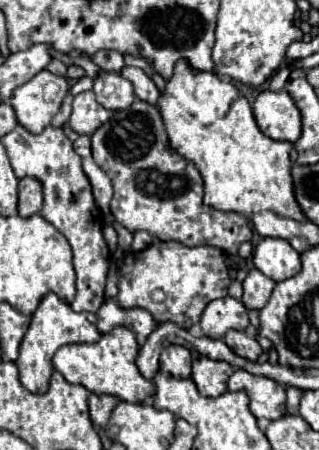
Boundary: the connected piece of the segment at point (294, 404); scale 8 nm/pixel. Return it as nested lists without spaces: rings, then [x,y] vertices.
[[[290,386],[290,388],[286,388],[286,392],[288,392],[288,412],[286,414],[296,414],[298,412],[298,406],[300,406],[302,390]]]

